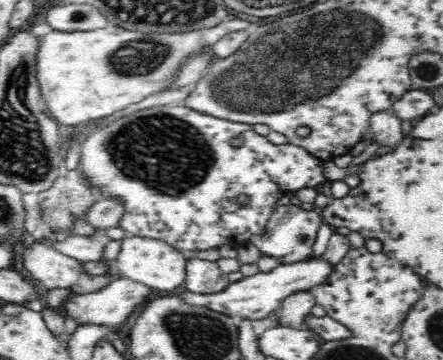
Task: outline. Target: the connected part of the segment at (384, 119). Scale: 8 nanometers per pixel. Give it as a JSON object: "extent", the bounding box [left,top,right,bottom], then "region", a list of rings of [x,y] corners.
{"extent":[369,111,404,151],"region":[[[383,111],[371,116],[369,131],[373,141],[379,147],[386,147],[389,151],[399,147],[399,143],[404,138],[401,121],[394,117],[392,111]]]}

